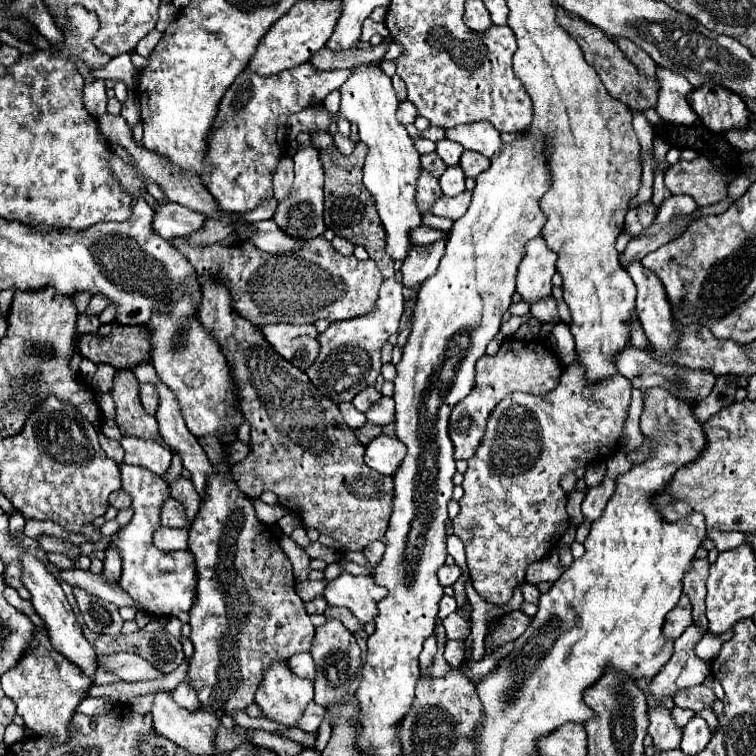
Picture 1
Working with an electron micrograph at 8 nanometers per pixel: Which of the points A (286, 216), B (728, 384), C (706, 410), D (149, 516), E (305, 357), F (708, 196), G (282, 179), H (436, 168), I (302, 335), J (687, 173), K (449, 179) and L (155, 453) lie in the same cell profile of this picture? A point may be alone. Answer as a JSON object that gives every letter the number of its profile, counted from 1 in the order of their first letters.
{"A":1,"B":2,"C":2,"D":3,"E":4,"F":5,"G":6,"H":7,"I":4,"J":5,"K":8,"L":9}

